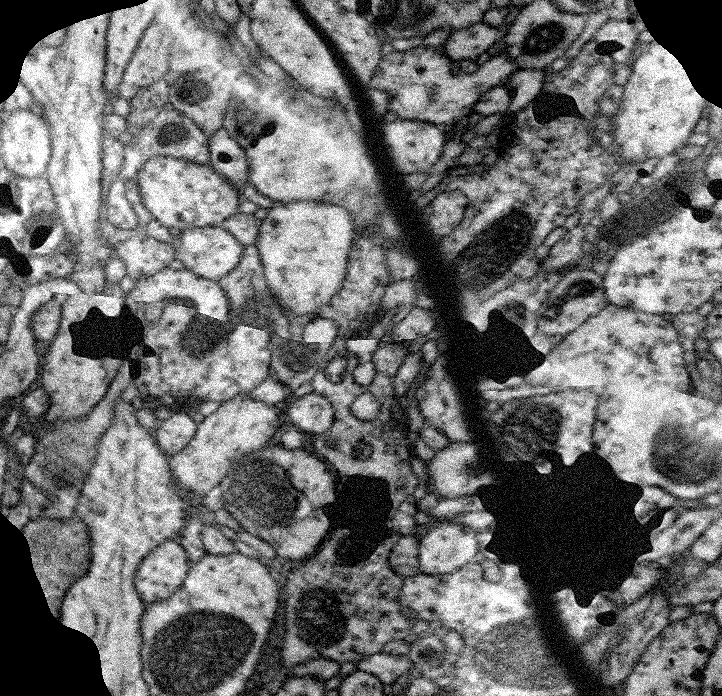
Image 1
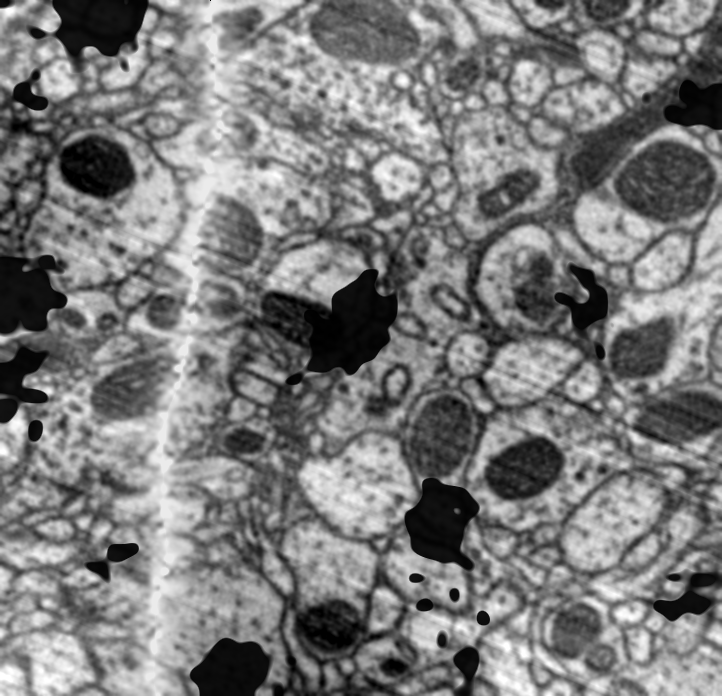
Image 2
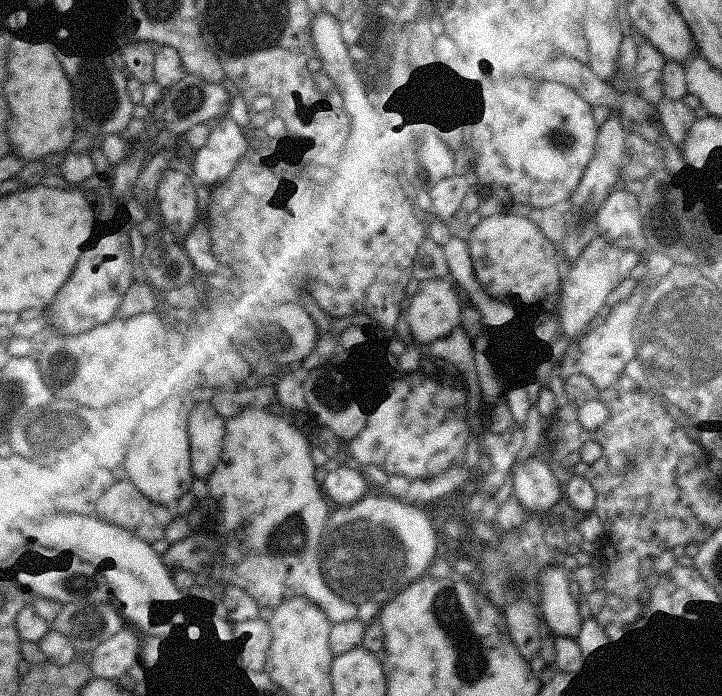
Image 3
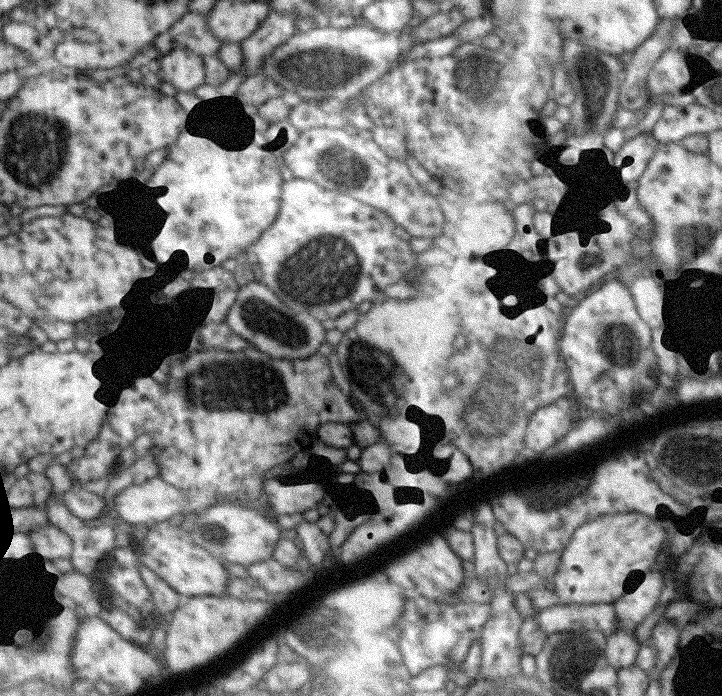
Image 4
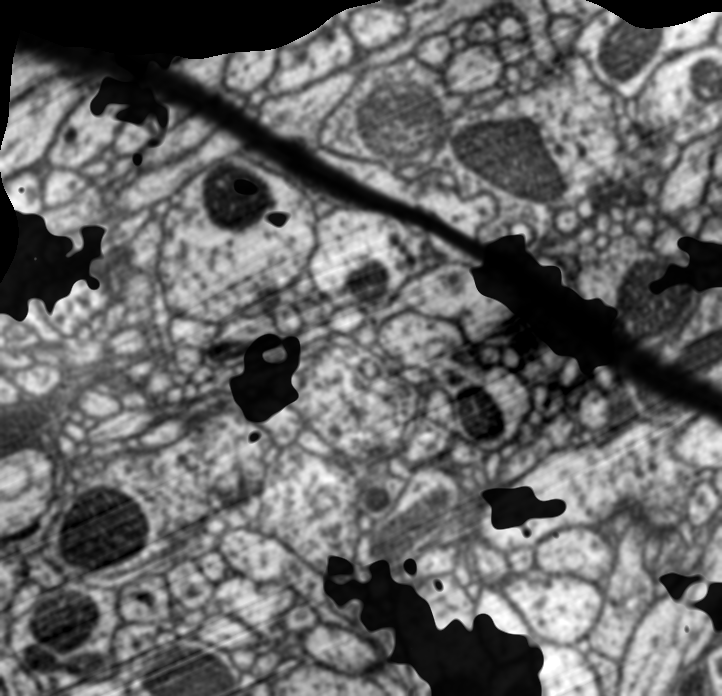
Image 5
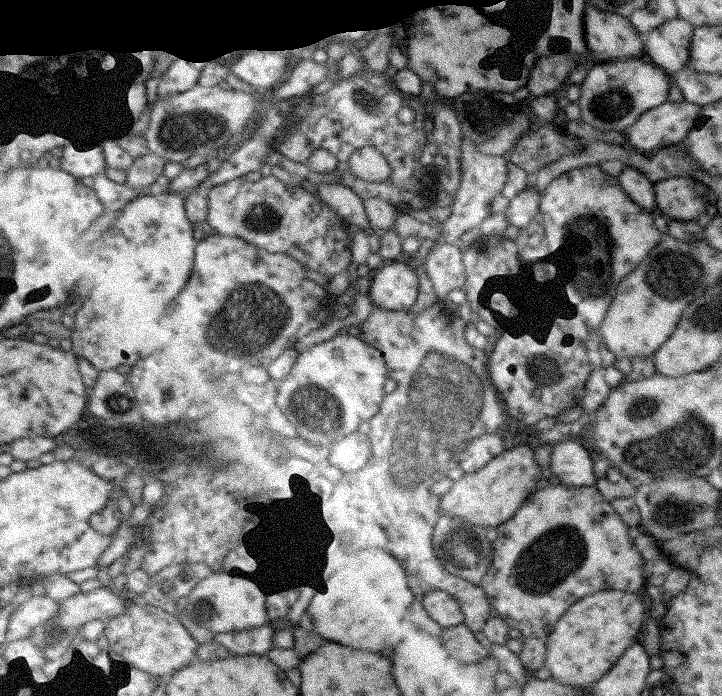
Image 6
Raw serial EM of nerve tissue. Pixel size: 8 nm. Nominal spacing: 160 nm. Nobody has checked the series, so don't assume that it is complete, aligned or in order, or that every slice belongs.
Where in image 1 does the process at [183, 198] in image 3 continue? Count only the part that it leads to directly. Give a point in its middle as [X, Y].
[422, 84]

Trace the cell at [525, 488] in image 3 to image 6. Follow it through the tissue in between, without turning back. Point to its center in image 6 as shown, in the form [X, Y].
[395, 286]

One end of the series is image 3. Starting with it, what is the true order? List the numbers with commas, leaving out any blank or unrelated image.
3, 5, 1, 2, 4, 6

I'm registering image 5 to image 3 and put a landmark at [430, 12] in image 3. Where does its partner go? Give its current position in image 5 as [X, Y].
[93, 346]

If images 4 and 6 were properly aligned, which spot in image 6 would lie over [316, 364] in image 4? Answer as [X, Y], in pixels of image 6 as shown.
[254, 416]

